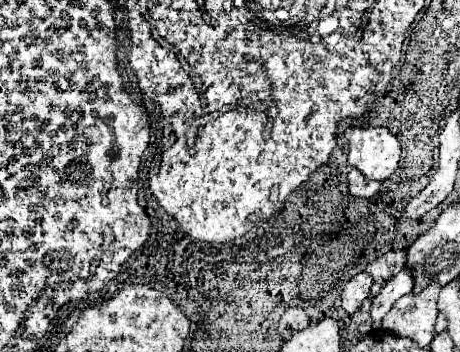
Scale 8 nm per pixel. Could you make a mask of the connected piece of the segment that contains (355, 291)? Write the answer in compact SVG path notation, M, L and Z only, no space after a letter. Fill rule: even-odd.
M359 273L355 277L357 279L351 279L349 285L345 285L345 289L341 293L341 307L349 315L353 315L361 307L361 303L369 297L369 289L373 283L373 279L367 273Z

